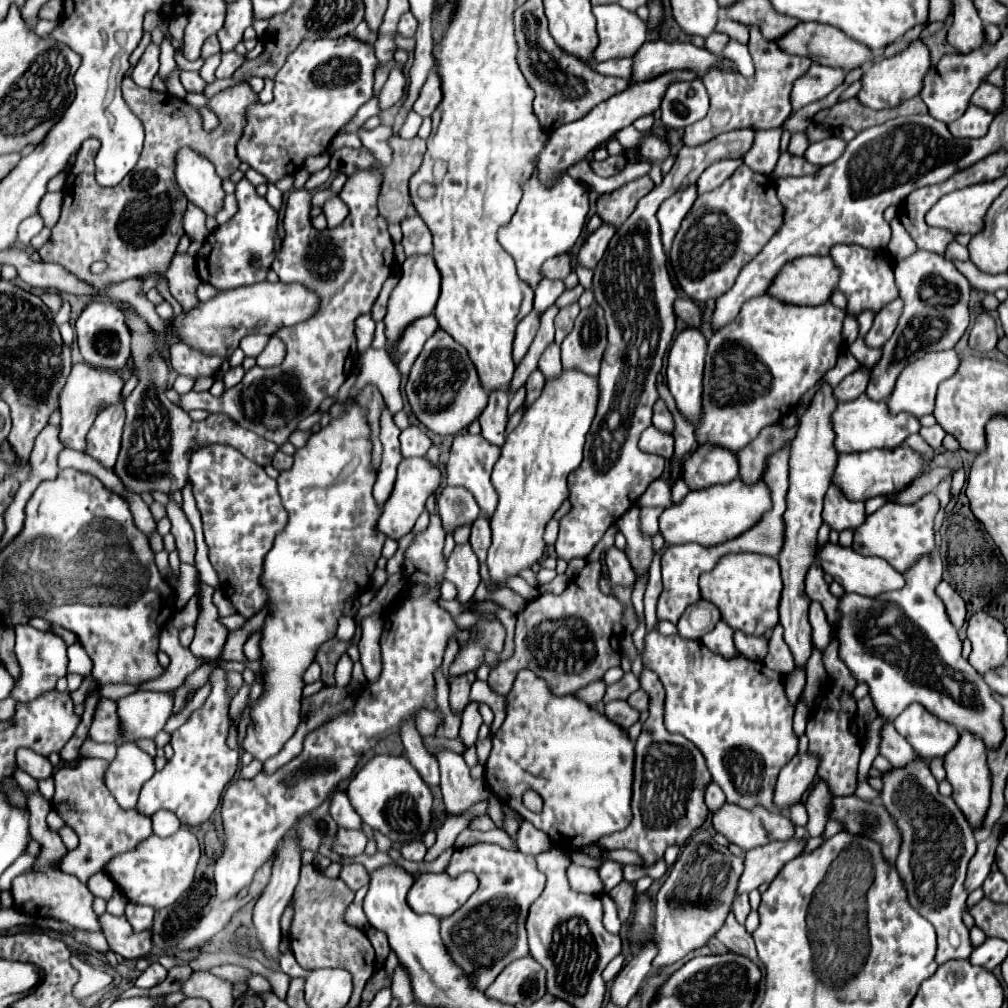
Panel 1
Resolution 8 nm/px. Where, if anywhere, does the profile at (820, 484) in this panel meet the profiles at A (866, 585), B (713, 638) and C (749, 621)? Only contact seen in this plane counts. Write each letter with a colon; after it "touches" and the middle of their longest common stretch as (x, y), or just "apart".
A: touches (814, 551)
B: apart
C: touches (781, 589)

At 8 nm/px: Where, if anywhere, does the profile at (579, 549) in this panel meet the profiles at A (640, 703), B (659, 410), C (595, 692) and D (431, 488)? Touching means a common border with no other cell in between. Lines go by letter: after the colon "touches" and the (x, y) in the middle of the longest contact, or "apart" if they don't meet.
A: apart
B: touches (652, 410)
C: apart
D: apart

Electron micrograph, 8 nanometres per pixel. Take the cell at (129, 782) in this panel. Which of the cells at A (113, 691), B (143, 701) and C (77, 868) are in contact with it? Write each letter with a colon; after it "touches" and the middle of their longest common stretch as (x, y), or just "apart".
A: apart
B: touches (127, 742)
C: touches (112, 793)

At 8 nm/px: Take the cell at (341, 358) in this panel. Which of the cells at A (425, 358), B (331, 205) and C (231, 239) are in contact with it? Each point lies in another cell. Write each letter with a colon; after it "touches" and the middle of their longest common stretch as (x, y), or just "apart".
A: apart
B: touches (346, 216)
C: touches (278, 251)

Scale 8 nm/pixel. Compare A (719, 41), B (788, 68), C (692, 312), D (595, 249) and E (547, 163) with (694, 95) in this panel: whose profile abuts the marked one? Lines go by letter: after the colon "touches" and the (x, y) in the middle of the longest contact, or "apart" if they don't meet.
A: apart
B: touches (708, 108)
C: apart
D: apart
E: touches (673, 83)

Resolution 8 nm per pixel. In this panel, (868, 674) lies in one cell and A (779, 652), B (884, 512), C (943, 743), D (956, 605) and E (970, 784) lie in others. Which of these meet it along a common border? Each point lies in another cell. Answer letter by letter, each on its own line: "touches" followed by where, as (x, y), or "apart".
A: apart
B: touches (919, 559)
C: touches (929, 712)
D: touches (944, 605)
E: touches (977, 737)

